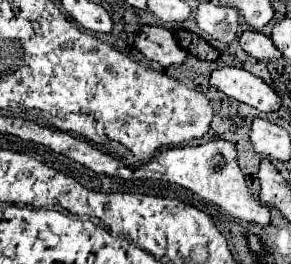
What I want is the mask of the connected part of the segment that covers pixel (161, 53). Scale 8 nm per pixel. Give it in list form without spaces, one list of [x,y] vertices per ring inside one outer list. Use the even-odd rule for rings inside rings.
[[[143,25],[135,37],[135,47],[147,57],[157,61],[163,67],[169,67],[173,63],[183,63],[187,57],[187,51],[177,45],[173,33],[163,27],[155,25]]]

